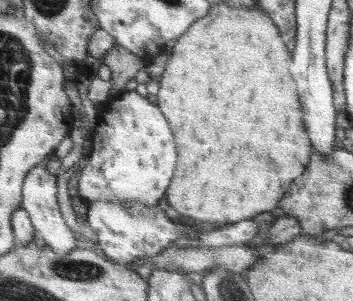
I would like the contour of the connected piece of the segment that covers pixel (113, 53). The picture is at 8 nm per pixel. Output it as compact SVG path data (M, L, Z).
M114 44L113 48L107 51L100 64L108 65L111 71L112 88L109 92L109 101L123 93L126 83L138 74L138 71L146 69L146 62L142 57L132 53L123 46Z

